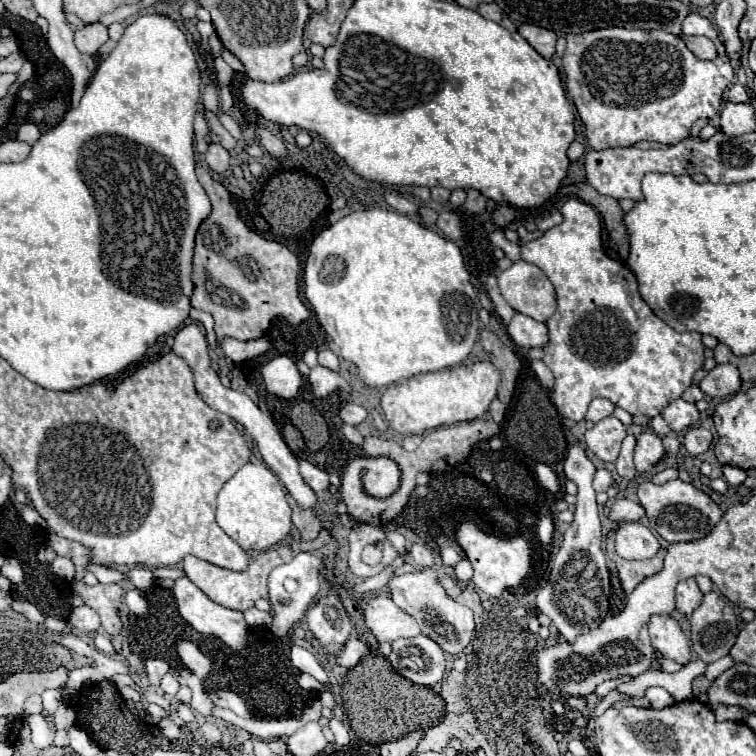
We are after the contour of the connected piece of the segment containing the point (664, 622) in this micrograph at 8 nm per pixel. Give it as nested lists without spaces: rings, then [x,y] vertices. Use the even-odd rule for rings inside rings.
[[[653,616],[649,624],[651,644],[655,652],[663,658],[671,658],[677,664],[689,664],[691,662],[691,648],[689,640],[679,628],[677,620],[671,616]]]

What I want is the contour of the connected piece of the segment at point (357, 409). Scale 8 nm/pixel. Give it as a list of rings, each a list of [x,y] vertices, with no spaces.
[[[347,402],[339,410],[339,418],[351,426],[359,426],[363,420],[367,420],[367,410],[355,402]]]

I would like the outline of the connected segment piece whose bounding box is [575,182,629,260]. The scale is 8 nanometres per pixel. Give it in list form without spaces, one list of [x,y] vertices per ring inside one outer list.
[[[587,182],[577,184],[575,194],[577,194],[583,202],[595,206],[595,208],[601,212],[609,236],[611,236],[613,242],[617,244],[619,256],[625,260],[627,254],[629,254],[629,244],[627,244],[627,232],[625,232],[625,224],[623,224],[623,210],[619,208],[617,200],[611,198],[611,196],[603,196],[603,194],[595,192],[595,188],[591,188]]]

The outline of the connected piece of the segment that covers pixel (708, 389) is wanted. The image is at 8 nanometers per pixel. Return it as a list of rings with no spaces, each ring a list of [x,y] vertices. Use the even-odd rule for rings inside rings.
[[[719,364],[715,366],[699,384],[699,388],[709,396],[709,398],[725,398],[741,388],[741,378],[739,370],[733,364]]]

